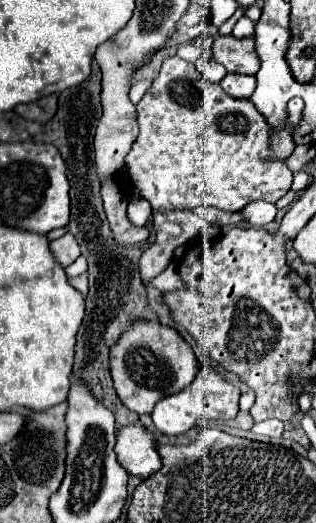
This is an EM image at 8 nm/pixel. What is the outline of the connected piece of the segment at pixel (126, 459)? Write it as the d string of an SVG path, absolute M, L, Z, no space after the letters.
M130 424L130 426L122 428L118 432L114 452L116 452L122 468L128 474L138 476L142 480L156 474L160 470L160 464L162 464L160 454L156 452L154 436L142 426Z

